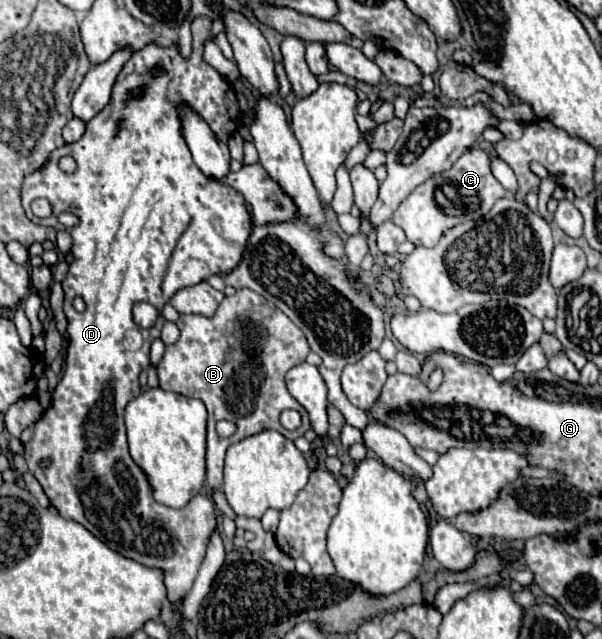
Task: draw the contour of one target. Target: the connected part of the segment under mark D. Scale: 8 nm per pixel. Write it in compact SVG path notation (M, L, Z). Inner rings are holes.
M197 16L191 20L193 52L189 58L183 58L179 54L177 44L169 48L147 44L143 50L133 54L133 58L125 64L125 70L121 70L121 74L117 77L109 104L87 122L87 130L81 136L81 140L57 148L49 156L43 168L39 168L37 172L25 178L23 190L21 190L23 208L35 224L53 226L55 230L61 230L61 224L57 222L57 216L61 212L71 212L79 218L79 224L73 230L71 228L67 230L73 238L73 248L71 248L73 262L63 280L65 316L67 316L67 334L69 334L65 368L57 384L57 390L53 394L51 406L45 410L43 418L35 424L33 440L25 444L25 460L27 460L29 472L39 480L45 494L51 498L53 506L59 510L63 518L71 518L79 522L93 536L103 540L111 550L119 552L121 556L131 558L149 568L163 570L167 598L171 604L183 600L183 596L191 590L195 582L199 566L205 558L205 546L209 542L213 528L217 526L215 506L203 494L197 494L185 508L179 508L179 510L161 506L155 502L153 488L147 480L147 474L129 456L123 412L127 402L133 400L139 390L139 372L149 364L149 346L155 338L159 338L161 328L165 324L165 318L161 316L161 310L165 306L163 294L169 300L181 288L199 284L213 274L231 272L241 262L241 254L245 250L245 244L249 240L251 226L253 226L245 198L237 194L237 190L227 188L225 184L213 182L205 178L201 170L197 170L197 166L193 164L191 152L187 148L187 142L183 138L179 116L177 116L179 106L185 104L193 108L217 138L225 143L237 130L237 124L239 124L237 94L233 86L213 66L209 66L203 60L203 44L211 32L211 24L213 20L207 16ZM63 156L75 158L77 170L73 174L65 174L59 168L59 158ZM35 198L47 198L51 202L53 212L49 218L37 218L31 212L31 202ZM75 296L83 296L87 304L87 310L83 314L77 312L71 304ZM135 302L149 302L159 310L159 320L153 328L143 330L133 322L131 308ZM133 332L139 332L143 338L143 344L139 346L139 350L127 348L127 336ZM43 458L51 458L51 466L47 470L39 468L39 460Z

